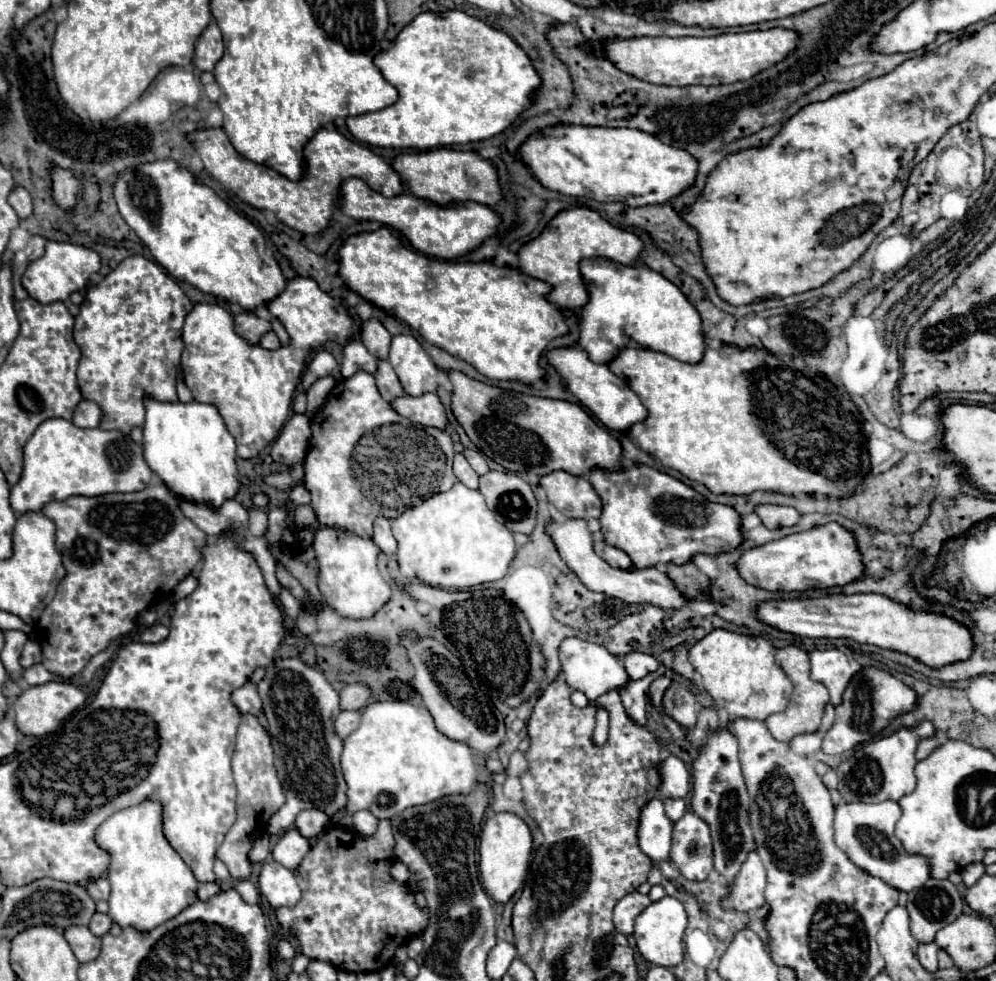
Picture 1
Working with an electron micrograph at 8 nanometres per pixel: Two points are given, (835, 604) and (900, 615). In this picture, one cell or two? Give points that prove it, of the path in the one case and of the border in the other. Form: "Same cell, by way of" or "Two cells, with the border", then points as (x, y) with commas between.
Same cell, by way of (860, 612), (880, 606)

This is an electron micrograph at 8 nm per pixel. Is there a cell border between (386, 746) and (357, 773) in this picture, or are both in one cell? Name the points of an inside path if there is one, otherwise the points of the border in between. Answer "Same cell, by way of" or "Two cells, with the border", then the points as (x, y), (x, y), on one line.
Same cell, by way of (372, 759)

